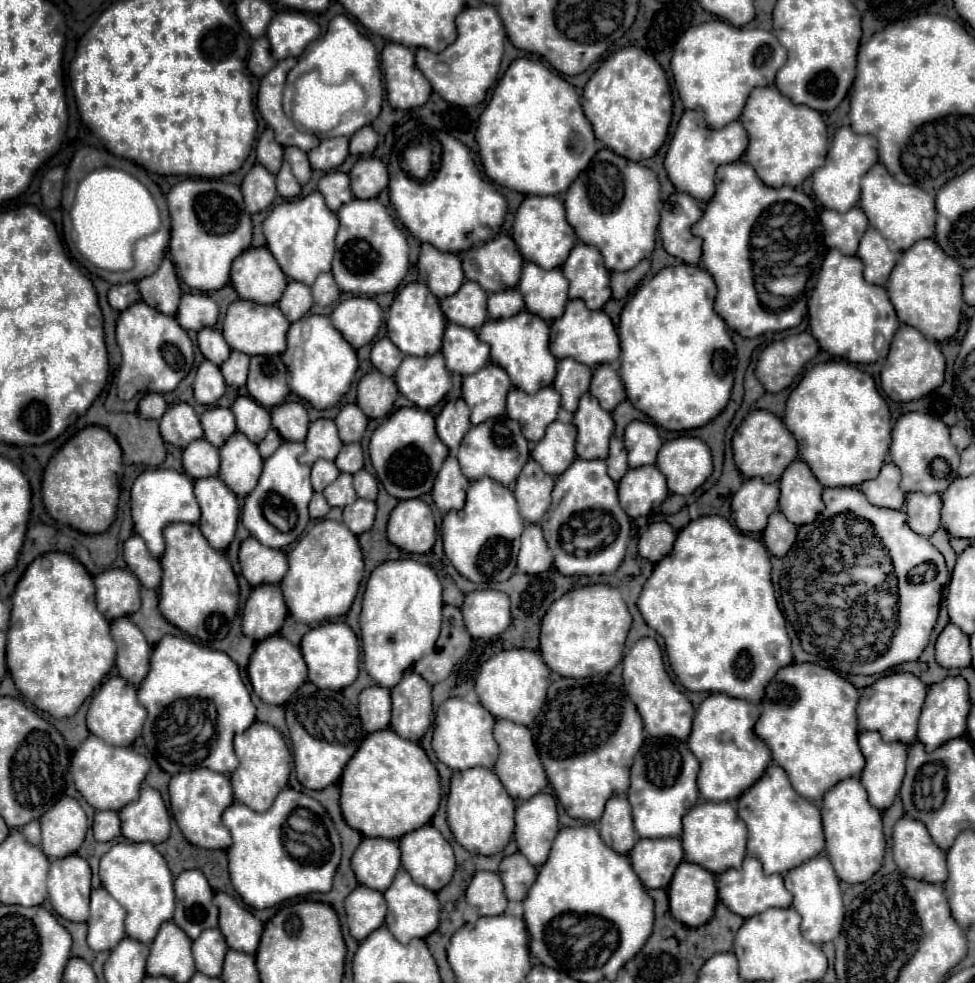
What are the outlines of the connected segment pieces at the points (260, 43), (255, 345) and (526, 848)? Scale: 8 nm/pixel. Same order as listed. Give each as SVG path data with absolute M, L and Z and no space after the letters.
M266 37L256 39L252 43L250 49L250 57L248 57L248 71L256 77L264 77L272 67L276 65L276 61L270 55L270 43Z
M238 299L234 301L224 317L222 333L230 349L242 351L246 355L276 355L286 349L286 333L288 333L290 321L278 311L278 305L260 305L254 301Z
M538 793L516 807L514 839L518 851L536 867L540 867L550 853L552 841L558 833L556 799L548 793Z

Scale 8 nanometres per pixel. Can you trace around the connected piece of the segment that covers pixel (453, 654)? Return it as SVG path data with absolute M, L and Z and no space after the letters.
M444 605L442 615L444 615L442 631L434 651L414 665L414 671L422 675L430 685L444 681L450 675L452 667L470 649L470 643L472 643L472 637L466 631L466 625L462 621L462 613L458 607Z

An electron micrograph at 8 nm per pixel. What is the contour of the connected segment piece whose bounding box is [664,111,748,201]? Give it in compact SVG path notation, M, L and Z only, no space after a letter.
M686 111L682 119L678 121L678 127L674 131L674 137L670 141L664 167L674 183L676 191L686 191L688 195L694 195L698 201L708 201L714 195L714 173L720 163L732 163L738 161L746 149L748 135L740 121L728 123L726 127L714 131L696 125L696 113Z

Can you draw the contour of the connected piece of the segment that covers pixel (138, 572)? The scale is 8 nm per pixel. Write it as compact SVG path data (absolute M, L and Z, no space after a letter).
M132 533L126 539L126 543L124 543L124 561L130 569L130 573L134 573L144 587L156 589L160 585L160 577L162 577L160 561L148 553L146 543L142 541L140 535Z

